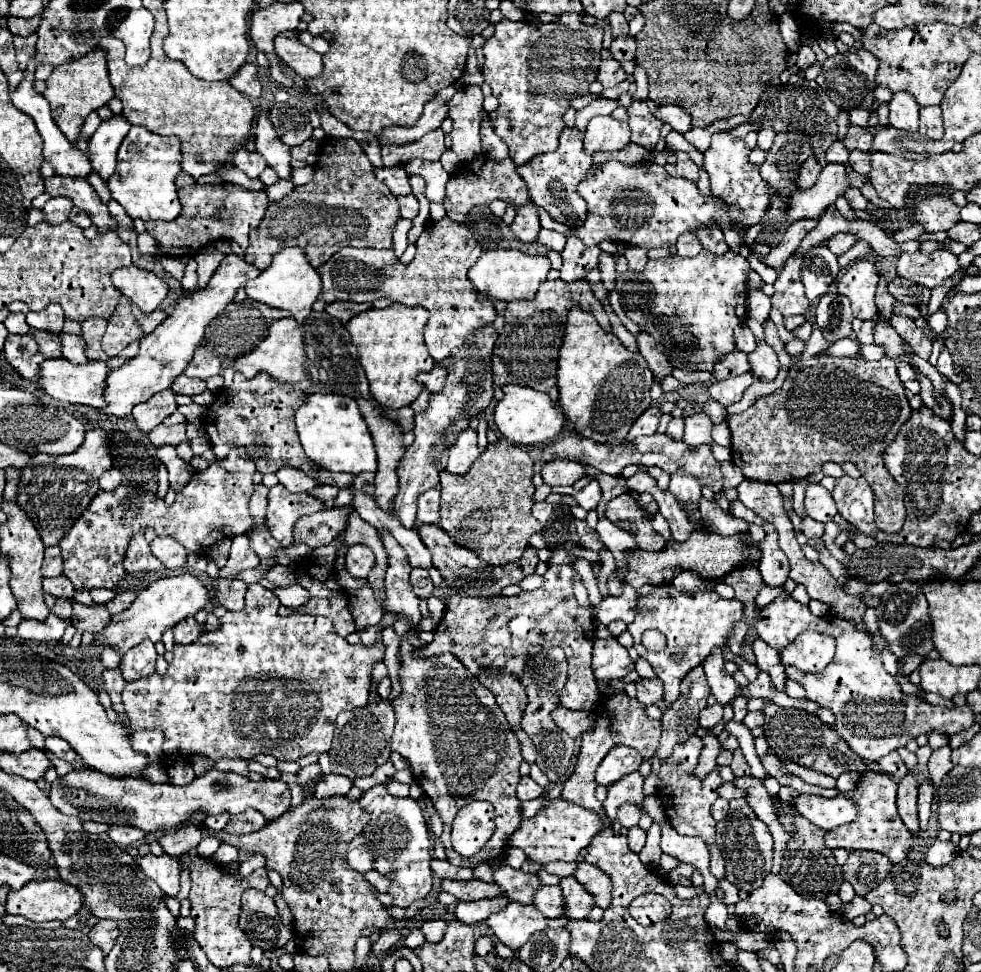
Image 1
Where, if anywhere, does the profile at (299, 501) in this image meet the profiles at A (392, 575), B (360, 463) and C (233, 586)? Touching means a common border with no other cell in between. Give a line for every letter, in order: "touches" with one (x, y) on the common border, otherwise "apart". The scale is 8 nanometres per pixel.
A: apart
B: apart
C: apart

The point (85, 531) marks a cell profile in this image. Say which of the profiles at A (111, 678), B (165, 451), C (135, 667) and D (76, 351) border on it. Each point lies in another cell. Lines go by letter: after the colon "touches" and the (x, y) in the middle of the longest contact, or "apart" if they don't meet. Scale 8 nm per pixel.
A: apart
B: touches (187, 482)
C: apart
D: apart

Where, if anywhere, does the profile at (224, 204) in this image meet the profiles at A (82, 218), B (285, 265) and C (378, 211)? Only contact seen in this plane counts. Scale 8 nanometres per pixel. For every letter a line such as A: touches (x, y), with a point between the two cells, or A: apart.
A: apart
B: apart
C: touches (256, 226)

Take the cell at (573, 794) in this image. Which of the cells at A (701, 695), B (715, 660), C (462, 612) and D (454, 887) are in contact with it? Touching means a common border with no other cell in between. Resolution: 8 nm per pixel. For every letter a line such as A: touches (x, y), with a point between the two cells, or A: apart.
A: touches (659, 738)
B: apart
C: touches (597, 704)
D: apart

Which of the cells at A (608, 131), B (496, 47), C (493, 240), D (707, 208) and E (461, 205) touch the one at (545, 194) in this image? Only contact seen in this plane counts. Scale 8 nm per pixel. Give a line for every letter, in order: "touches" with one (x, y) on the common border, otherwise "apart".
A: touches (582, 148)
B: touches (545, 152)
C: apart
D: touches (583, 198)
E: touches (524, 182)

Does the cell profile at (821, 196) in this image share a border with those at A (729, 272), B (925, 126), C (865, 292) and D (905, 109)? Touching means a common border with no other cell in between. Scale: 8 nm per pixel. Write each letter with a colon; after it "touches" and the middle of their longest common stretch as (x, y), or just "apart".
A: apart
B: apart
C: apart
D: apart

